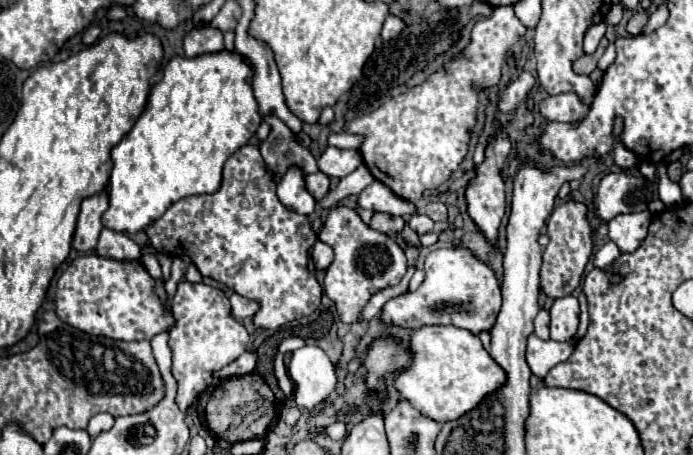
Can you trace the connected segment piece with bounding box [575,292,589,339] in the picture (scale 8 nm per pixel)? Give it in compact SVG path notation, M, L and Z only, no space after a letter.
M581 292L578 296L578 301L580 305L580 322L575 337L577 339L580 339L587 333L589 324L589 313L587 300L583 292Z

